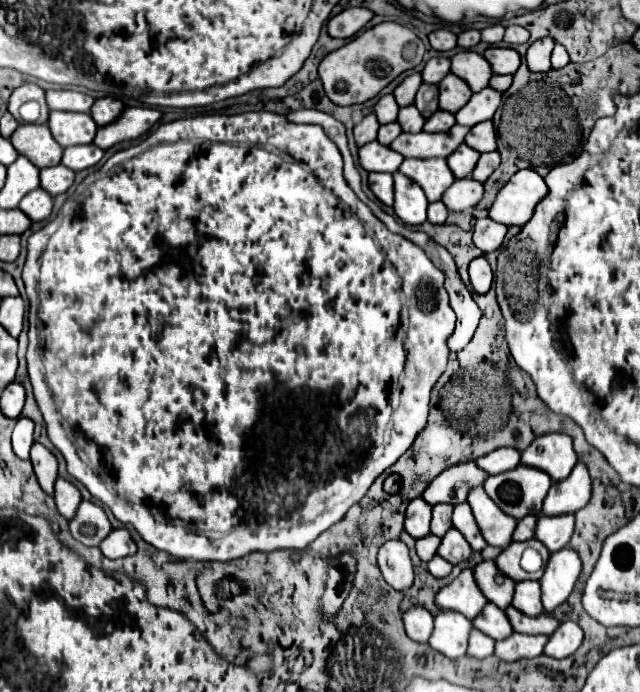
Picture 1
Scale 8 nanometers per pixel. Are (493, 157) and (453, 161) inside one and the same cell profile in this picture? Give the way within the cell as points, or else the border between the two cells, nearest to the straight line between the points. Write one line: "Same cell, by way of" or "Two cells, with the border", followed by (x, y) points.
Two cells, with the border (470, 177), (470, 175), (473, 173), (473, 170), (475, 169), (475, 166), (477, 165), (477, 162), (479, 161), (479, 158), (481, 157), (481, 154)

